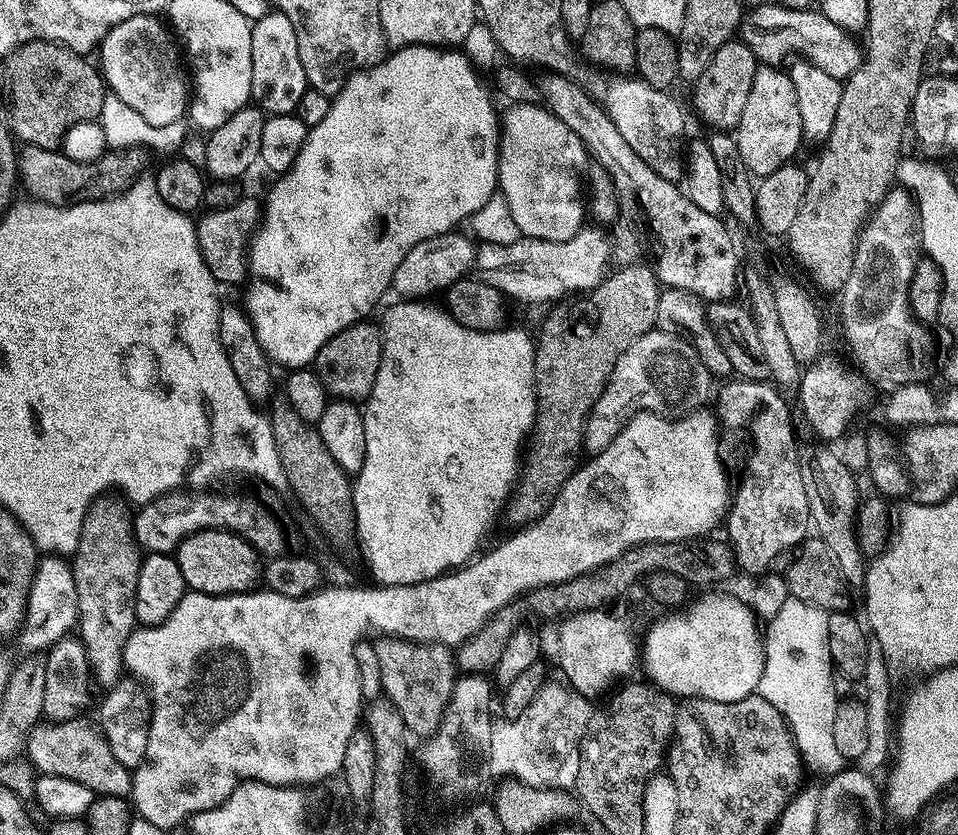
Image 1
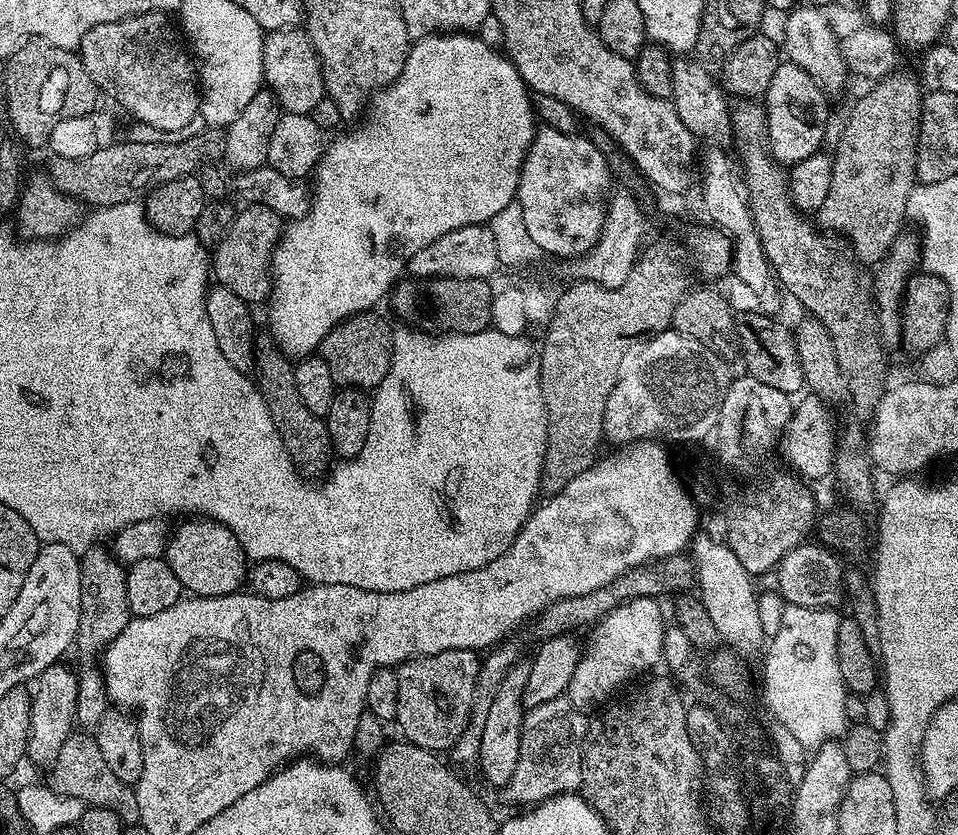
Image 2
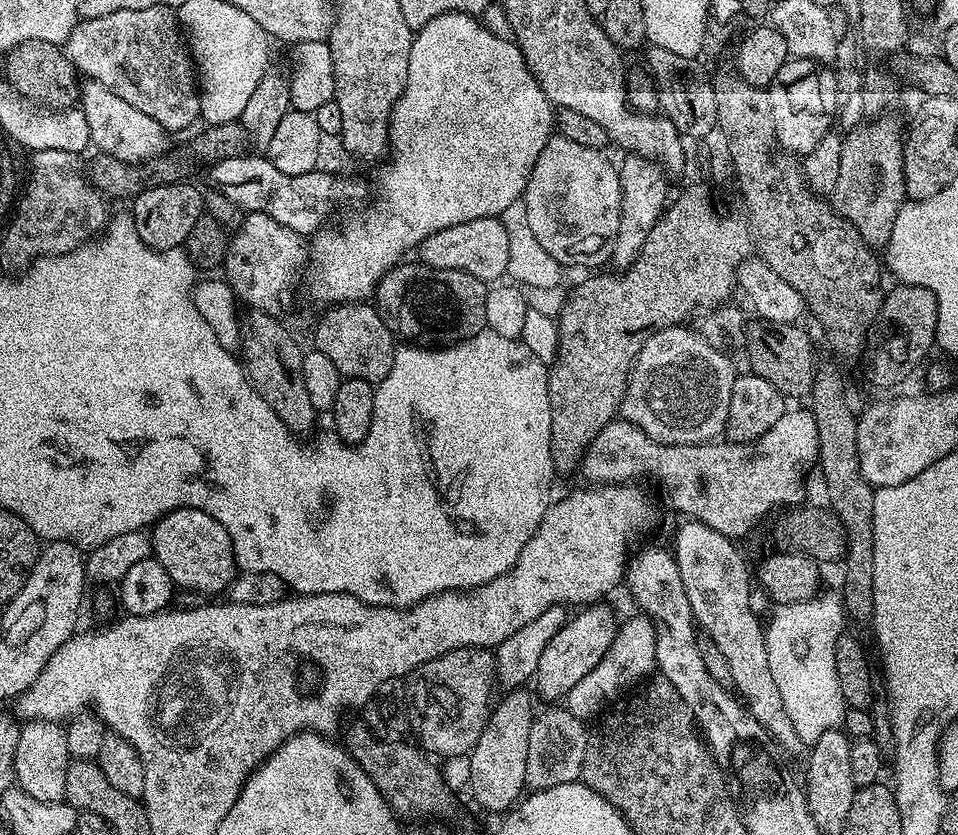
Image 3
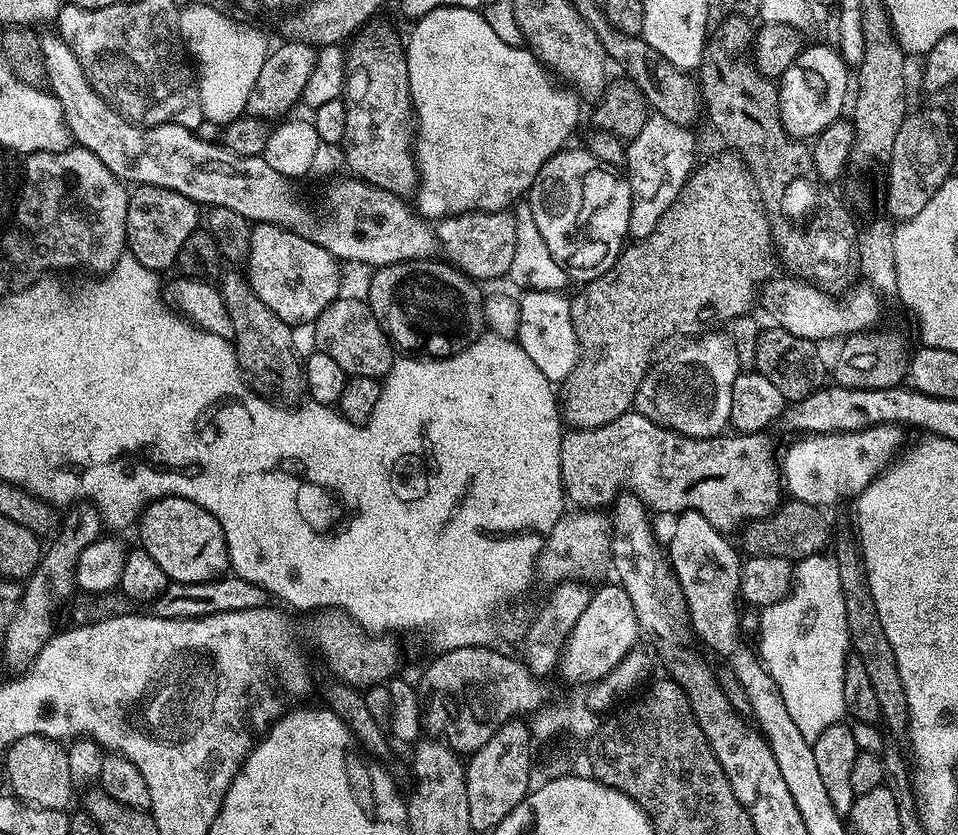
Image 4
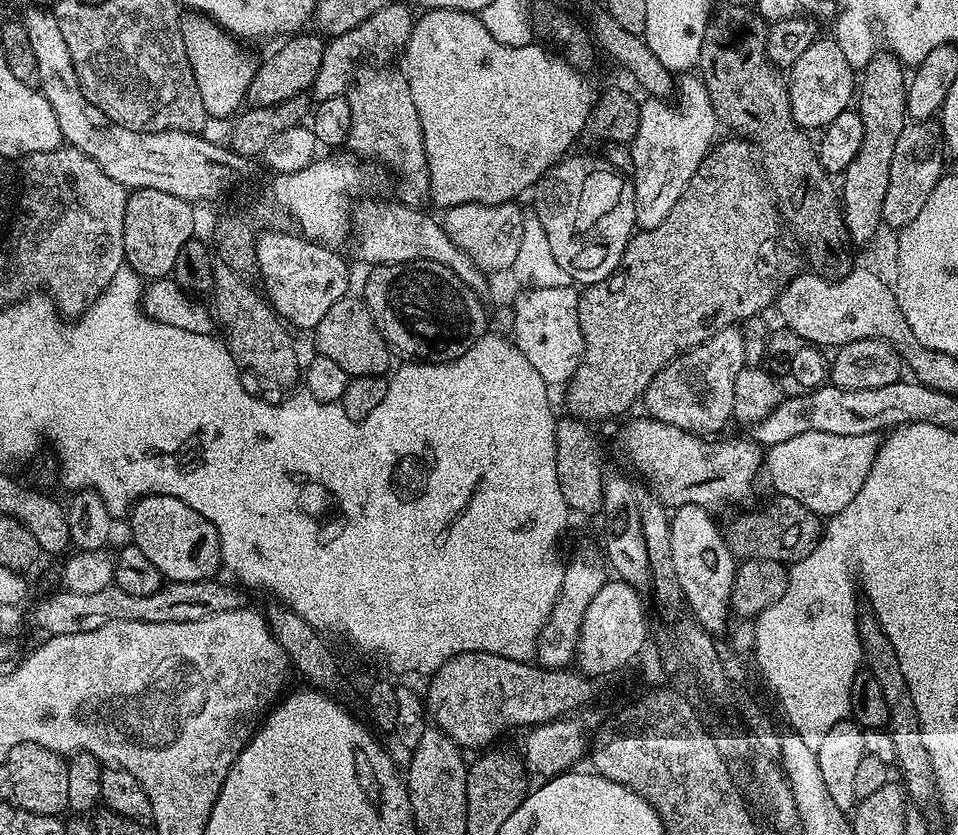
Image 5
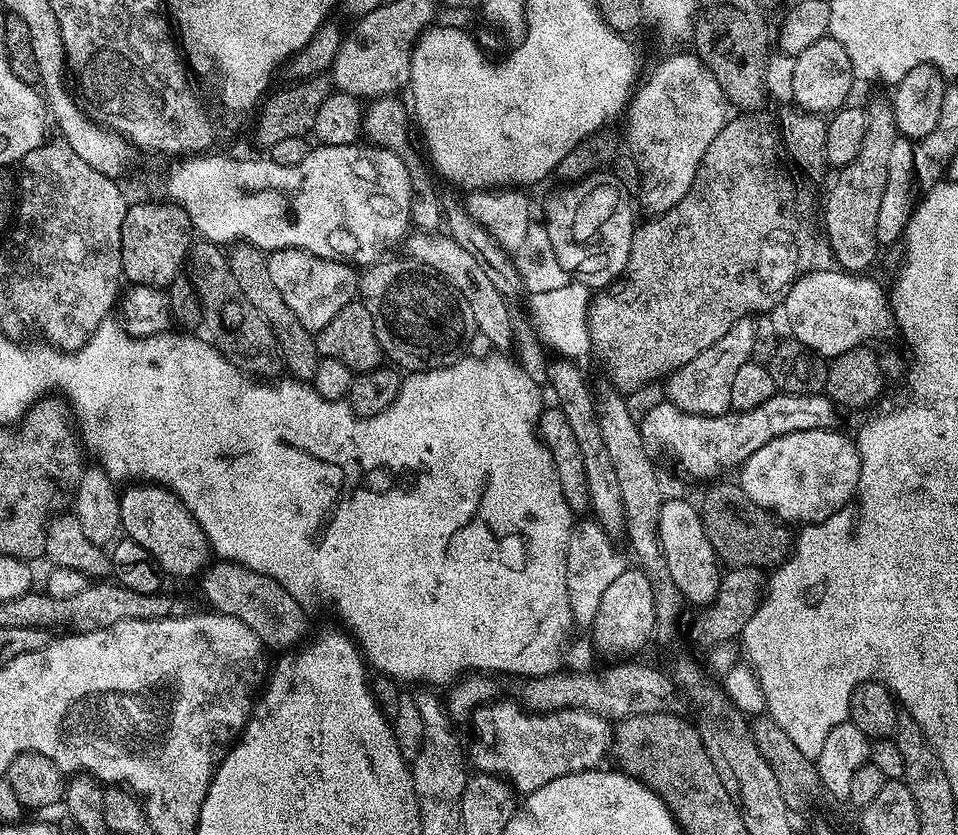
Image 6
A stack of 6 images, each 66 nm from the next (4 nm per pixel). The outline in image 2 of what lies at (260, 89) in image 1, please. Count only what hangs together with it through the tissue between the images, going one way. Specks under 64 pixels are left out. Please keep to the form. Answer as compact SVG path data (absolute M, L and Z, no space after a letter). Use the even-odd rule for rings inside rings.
M278 28L264 37L264 49L258 57L259 67L264 67L264 80L275 94L281 109L288 114L309 115L326 98L324 75L320 60L311 40L303 31Z

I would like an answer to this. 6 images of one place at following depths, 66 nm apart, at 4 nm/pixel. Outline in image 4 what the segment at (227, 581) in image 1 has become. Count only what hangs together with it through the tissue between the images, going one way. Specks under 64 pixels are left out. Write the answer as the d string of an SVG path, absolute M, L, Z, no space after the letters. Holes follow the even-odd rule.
M177 496L153 500L144 509L139 521L139 547L168 575L169 581L178 583L209 583L229 571L228 547L222 526L214 514L202 510L194 502Z

